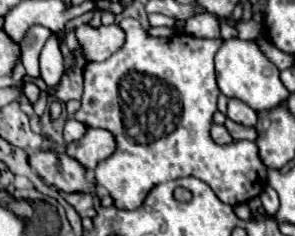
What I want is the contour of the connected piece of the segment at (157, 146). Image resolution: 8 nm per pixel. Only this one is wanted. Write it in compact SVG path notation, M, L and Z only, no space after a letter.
M124 17L118 27L126 33L124 45L106 61L86 63L84 93L80 99L82 105L74 113L74 119L86 127L102 127L112 131L116 137L116 151L96 167L96 185L104 187L110 193L118 209L136 209L142 205L154 185L182 177L202 179L218 195L218 199L228 205L246 203L252 197L260 195L266 187L268 169L260 161L256 143L234 141L228 147L220 147L210 139L212 115L216 111L216 99L220 95L214 73L214 55L224 39L198 39L188 33L152 37L132 17Z

